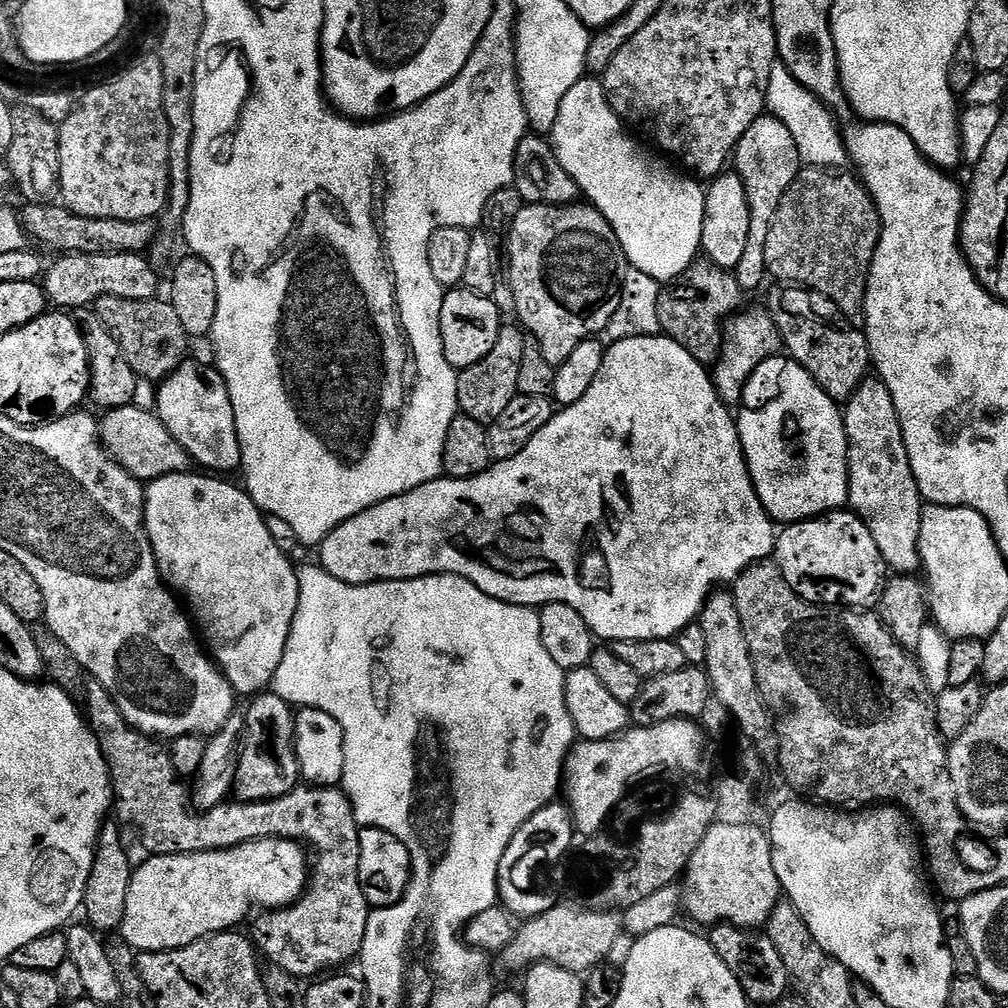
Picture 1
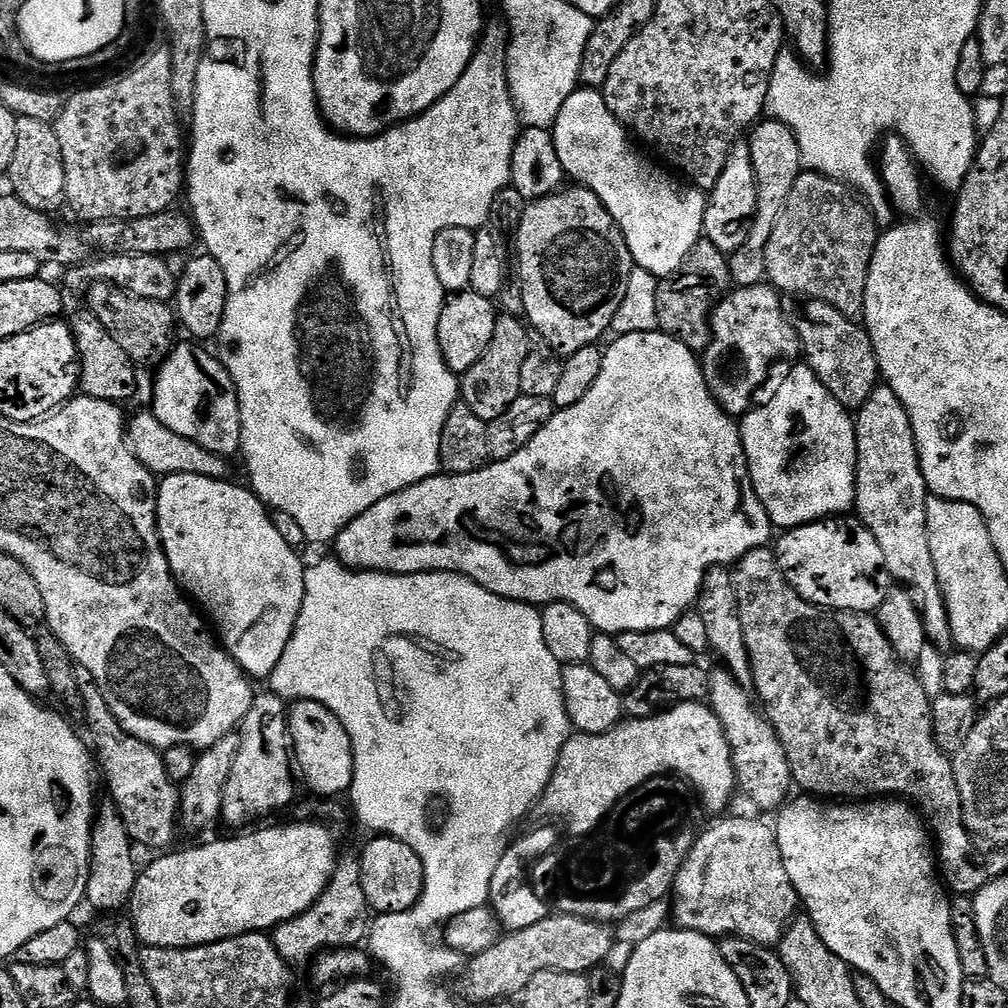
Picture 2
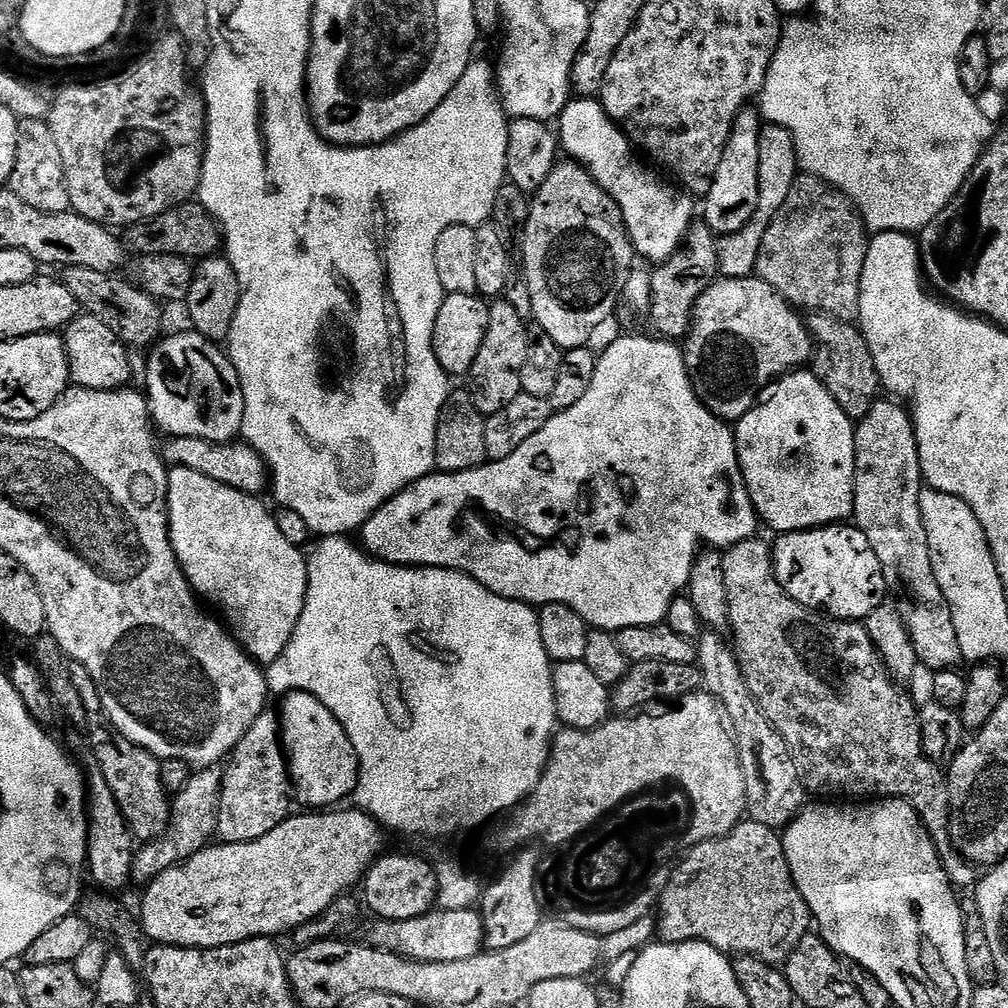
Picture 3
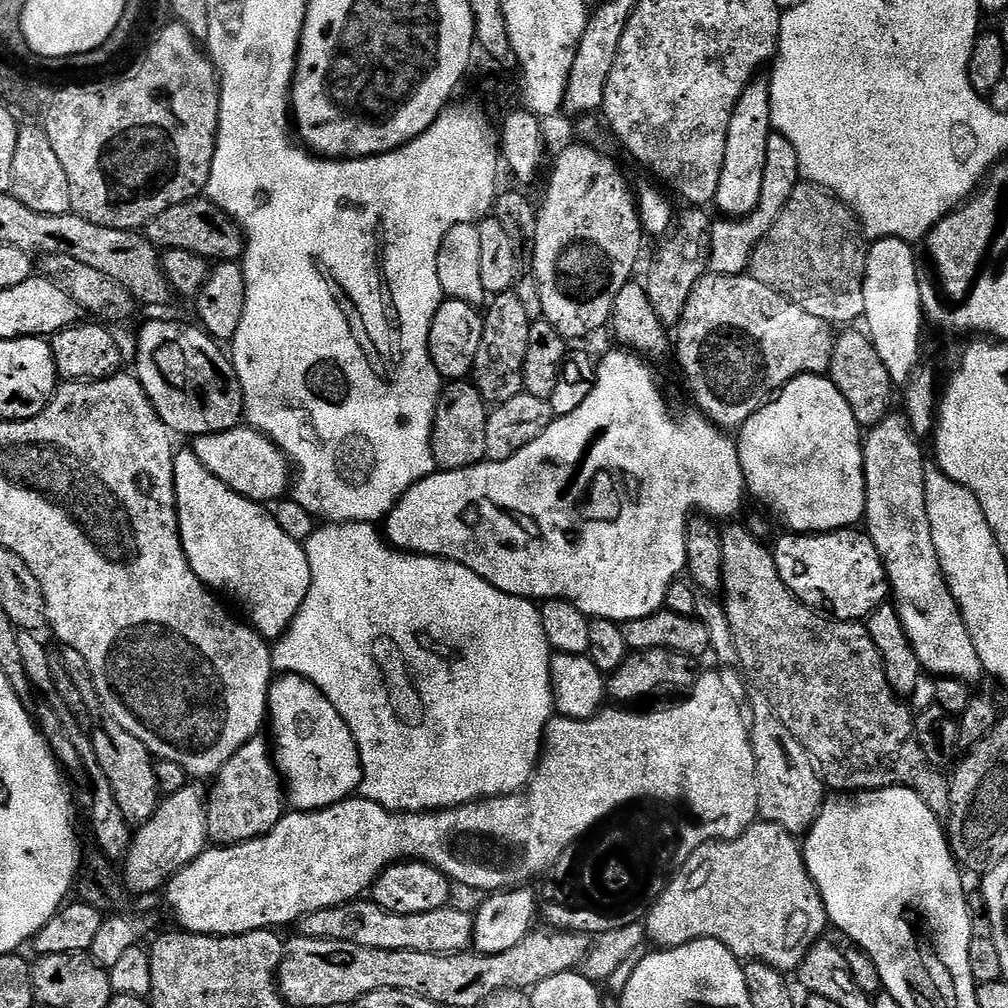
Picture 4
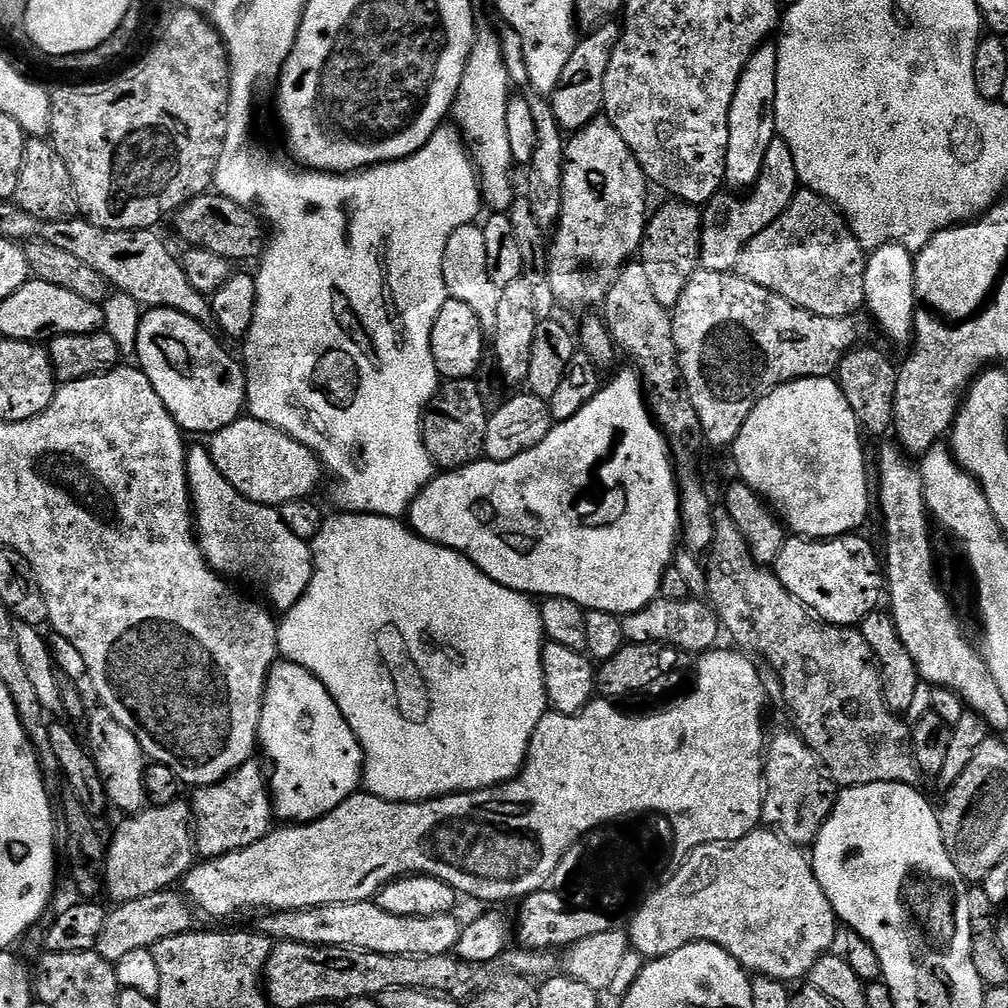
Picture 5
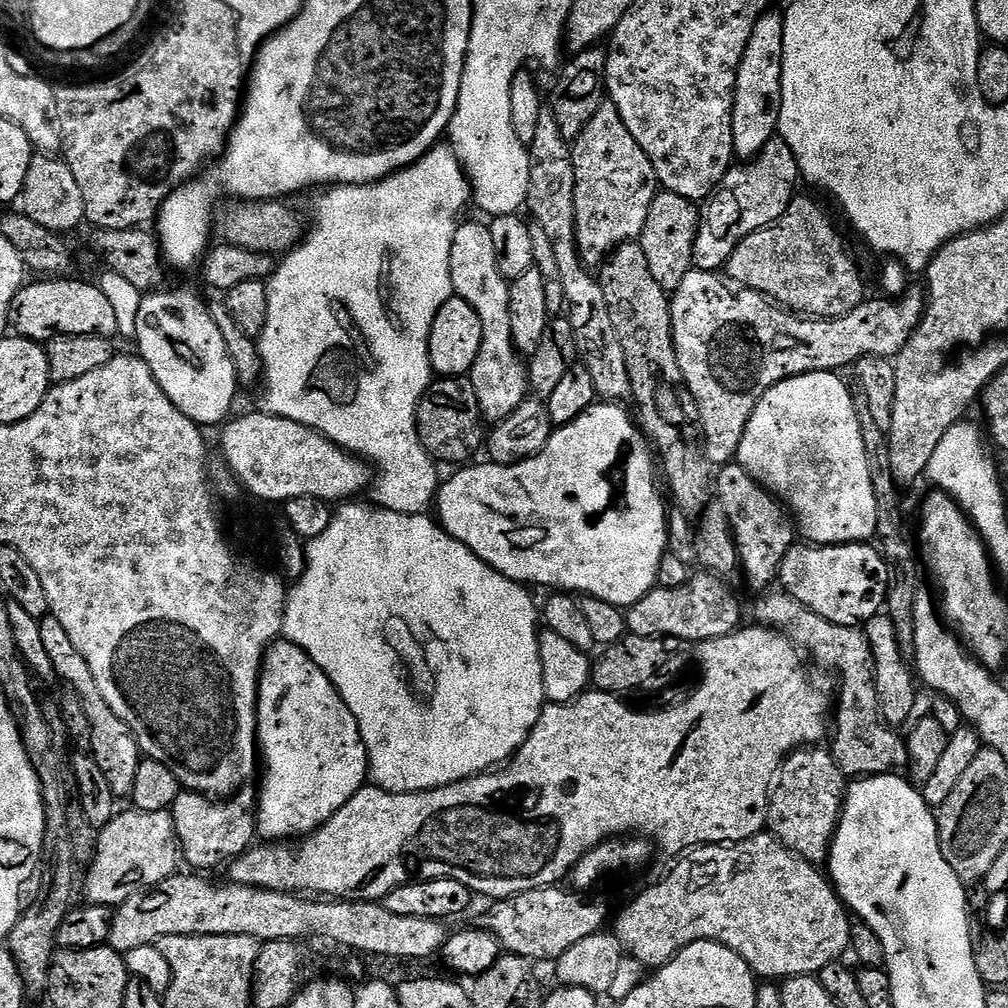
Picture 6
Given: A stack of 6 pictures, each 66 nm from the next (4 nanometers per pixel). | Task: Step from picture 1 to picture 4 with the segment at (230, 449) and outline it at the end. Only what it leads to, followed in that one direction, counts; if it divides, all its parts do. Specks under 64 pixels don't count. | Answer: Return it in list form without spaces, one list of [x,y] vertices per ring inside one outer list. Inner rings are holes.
[[[152,320],[140,332],[140,345],[136,348],[135,375],[140,377],[142,386],[150,402],[158,410],[162,422],[173,433],[180,432],[187,438],[218,434],[230,430],[241,423],[244,416],[244,395],[238,382],[229,353],[224,352],[219,343],[213,340],[203,327],[192,324],[179,324],[176,320]]]

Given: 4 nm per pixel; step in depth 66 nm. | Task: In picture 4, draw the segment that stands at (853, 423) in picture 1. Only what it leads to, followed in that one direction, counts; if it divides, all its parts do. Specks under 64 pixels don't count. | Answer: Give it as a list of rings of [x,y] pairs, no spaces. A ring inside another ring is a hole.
[[[889,414],[886,418],[882,418],[882,422],[878,422],[874,427],[867,429],[862,443],[864,446],[864,481],[866,482],[866,510],[864,511],[862,524],[866,529],[866,534],[874,542],[874,546],[884,563],[884,569],[888,575],[890,596],[898,610],[898,614],[902,620],[902,626],[908,635],[910,646],[914,648],[914,654],[918,656],[920,667],[925,673],[933,672],[933,677],[936,678],[942,676],[958,678],[969,686],[976,686],[976,683],[980,679],[985,679],[986,673],[982,666],[982,658],[978,658],[978,650],[974,650],[974,642],[970,638],[970,630],[966,630],[966,622],[962,618],[958,602],[954,598],[954,594],[950,590],[950,586],[940,569],[938,550],[934,550],[934,534],[930,534],[930,518],[926,518],[926,494],[924,493],[924,469],[926,467],[926,461],[924,461],[924,452],[920,449],[921,441],[912,433],[912,427],[908,425],[907,416],[903,414],[897,414],[897,416],[896,414]]]

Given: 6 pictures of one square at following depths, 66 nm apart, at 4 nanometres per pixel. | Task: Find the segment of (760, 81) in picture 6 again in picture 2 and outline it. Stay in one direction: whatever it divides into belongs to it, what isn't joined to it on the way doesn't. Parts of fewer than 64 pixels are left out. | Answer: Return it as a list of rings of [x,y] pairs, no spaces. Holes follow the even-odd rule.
[[[747,143],[733,144],[730,154],[726,158],[726,166],[722,166],[722,174],[716,185],[706,196],[704,209],[703,239],[714,242],[718,250],[726,254],[737,252],[750,238],[750,230],[756,221],[756,207],[758,206],[758,186],[754,178],[754,162],[750,158]]]

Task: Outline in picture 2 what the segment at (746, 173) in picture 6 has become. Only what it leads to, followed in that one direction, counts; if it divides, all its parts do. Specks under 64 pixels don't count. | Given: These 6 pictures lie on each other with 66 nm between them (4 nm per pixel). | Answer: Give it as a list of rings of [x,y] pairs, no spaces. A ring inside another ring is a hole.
[[[764,118],[759,121],[751,129],[750,137],[747,141],[750,150],[750,158],[754,162],[754,178],[758,186],[758,206],[756,207],[756,221],[752,224],[750,230],[750,238],[746,238],[746,242],[737,252],[728,256],[728,265],[730,266],[730,278],[733,285],[738,288],[746,286],[758,286],[765,283],[768,271],[766,270],[766,242],[770,238],[770,230],[774,230],[774,222],[778,218],[778,214],[782,210],[782,206],[786,202],[786,198],[790,198],[790,190],[794,190],[794,182],[801,174],[802,161],[800,158],[800,147],[796,141],[796,134],[791,132],[787,124],[783,124],[781,120]]]

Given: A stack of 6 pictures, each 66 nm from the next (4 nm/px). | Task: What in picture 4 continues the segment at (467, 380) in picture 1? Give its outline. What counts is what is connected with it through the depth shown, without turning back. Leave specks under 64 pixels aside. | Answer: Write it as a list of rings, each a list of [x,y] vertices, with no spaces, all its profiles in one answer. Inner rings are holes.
[[[515,291],[495,293],[491,300],[487,305],[488,312],[486,308],[483,313],[482,343],[478,346],[478,358],[474,358],[470,379],[482,394],[485,404],[495,406],[510,402],[510,398],[518,398],[525,391],[523,367],[526,364],[527,347],[530,346],[533,320],[526,314]]]

